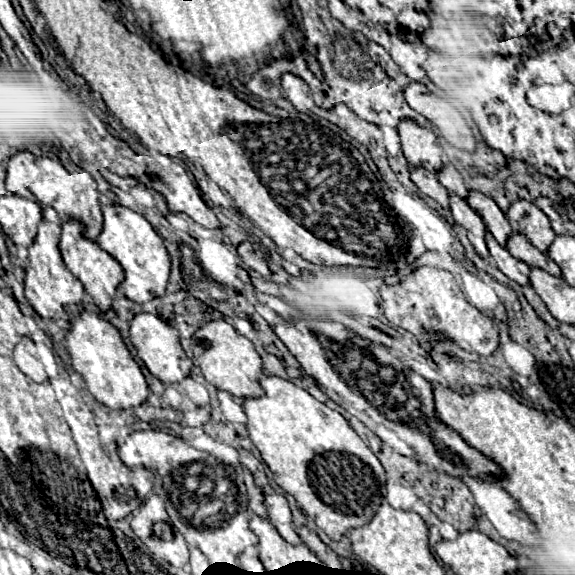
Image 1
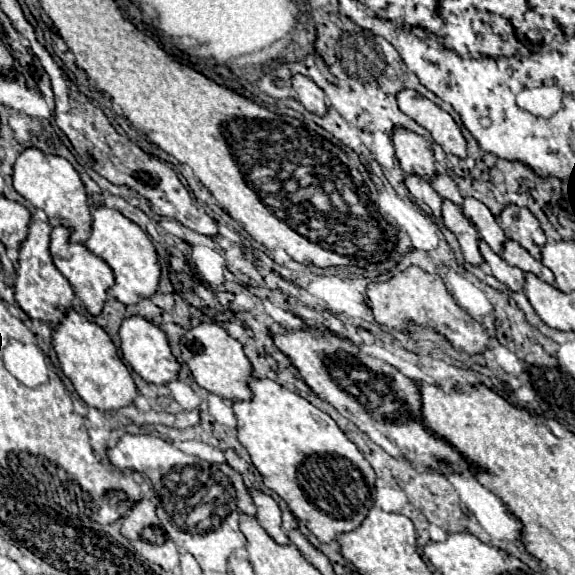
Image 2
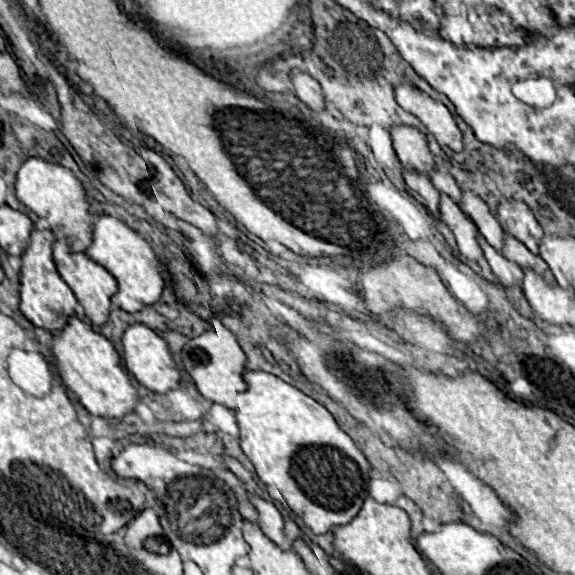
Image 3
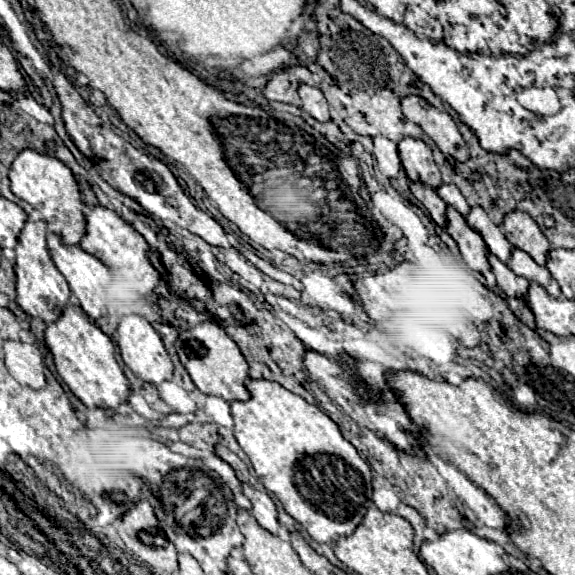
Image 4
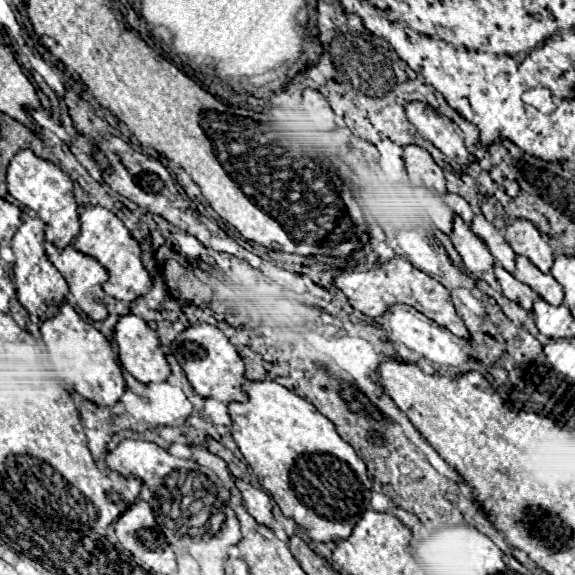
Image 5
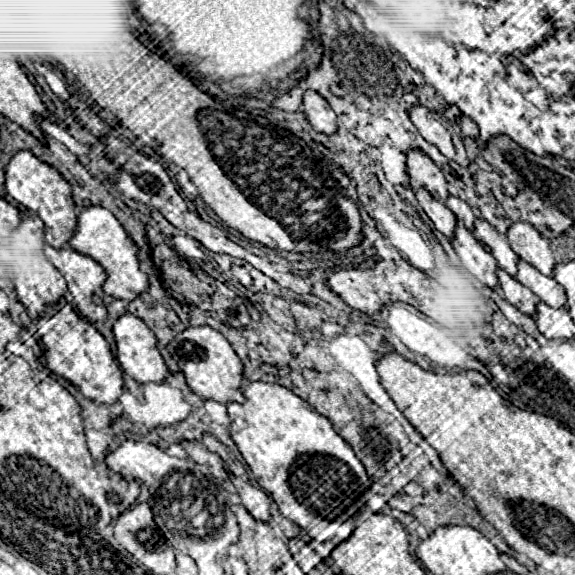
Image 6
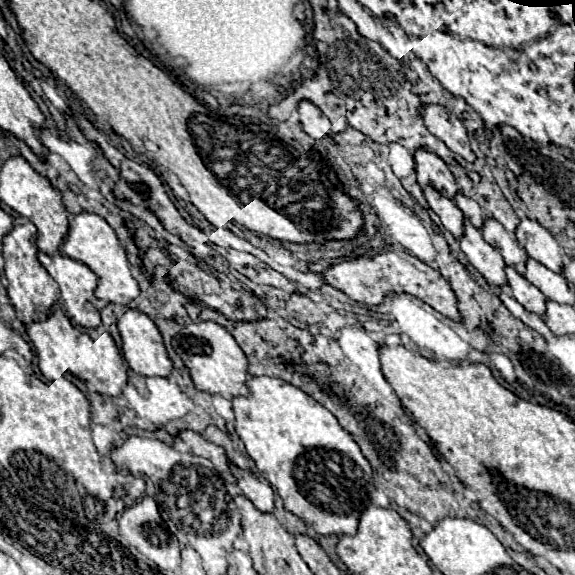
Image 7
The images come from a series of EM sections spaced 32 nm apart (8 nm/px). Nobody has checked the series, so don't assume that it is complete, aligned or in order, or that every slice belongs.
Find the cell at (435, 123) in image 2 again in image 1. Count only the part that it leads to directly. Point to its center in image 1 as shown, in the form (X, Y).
(453, 125)

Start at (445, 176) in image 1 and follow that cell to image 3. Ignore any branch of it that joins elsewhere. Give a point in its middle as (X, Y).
(445, 183)

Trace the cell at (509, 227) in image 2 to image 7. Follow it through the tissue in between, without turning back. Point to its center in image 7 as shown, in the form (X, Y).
(543, 247)

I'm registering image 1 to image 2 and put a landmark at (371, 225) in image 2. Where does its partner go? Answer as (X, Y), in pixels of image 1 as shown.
(380, 222)

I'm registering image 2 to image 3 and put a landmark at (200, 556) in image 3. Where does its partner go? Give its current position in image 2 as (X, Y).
(196, 547)

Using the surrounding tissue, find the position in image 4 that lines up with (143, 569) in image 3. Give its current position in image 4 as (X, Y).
(139, 560)

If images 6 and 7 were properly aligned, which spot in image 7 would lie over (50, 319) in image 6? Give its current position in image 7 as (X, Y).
(44, 325)

